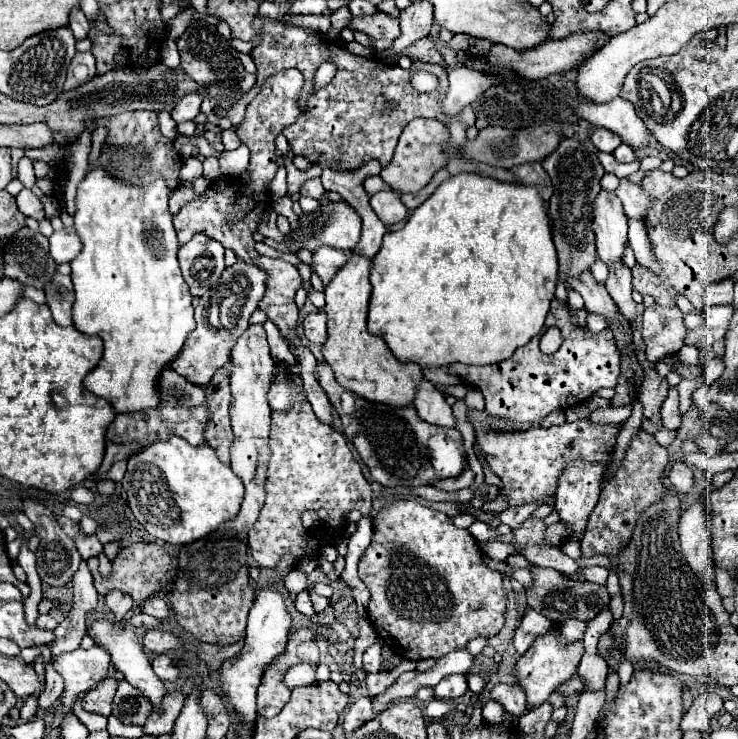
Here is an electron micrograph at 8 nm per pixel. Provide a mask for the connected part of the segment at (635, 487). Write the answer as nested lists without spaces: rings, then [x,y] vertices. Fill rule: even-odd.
[[[638,431],[626,451],[622,467],[604,483],[600,491],[600,501],[588,519],[584,537],[580,541],[584,557],[606,555],[608,551],[620,551],[628,543],[628,539],[632,537],[632,529],[640,519],[640,515],[644,513],[644,509],[662,501],[664,495],[668,493],[666,485],[660,481],[666,465],[668,465],[666,449],[658,445],[652,435]]]

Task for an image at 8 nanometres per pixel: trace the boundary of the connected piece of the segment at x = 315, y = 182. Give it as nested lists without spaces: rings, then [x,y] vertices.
[[[314,177],[314,179],[306,181],[306,183],[302,185],[302,189],[300,189],[300,195],[314,197],[314,199],[320,201],[320,197],[324,195],[324,187],[322,187],[322,183],[320,183],[320,177]]]

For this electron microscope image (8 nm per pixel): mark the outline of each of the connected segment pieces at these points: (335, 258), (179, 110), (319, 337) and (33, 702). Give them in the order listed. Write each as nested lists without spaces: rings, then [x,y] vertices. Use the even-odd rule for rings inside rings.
[[[318,249],[312,257],[312,269],[320,275],[320,279],[324,281],[324,285],[328,283],[328,277],[332,277],[332,273],[336,273],[336,269],[340,269],[340,265],[344,265],[346,255],[344,251],[338,249]]]
[[[186,93],[180,103],[172,109],[172,119],[176,123],[184,123],[194,119],[200,113],[200,105],[202,105],[202,95],[200,93]]]
[[[316,311],[306,315],[306,319],[302,321],[304,327],[304,335],[318,345],[324,345],[328,339],[328,331],[326,331],[326,313],[324,311]]]
[[[31,695],[26,702],[24,703],[23,707],[20,709],[20,718],[24,721],[28,721],[37,710],[38,706],[38,697],[37,695]]]

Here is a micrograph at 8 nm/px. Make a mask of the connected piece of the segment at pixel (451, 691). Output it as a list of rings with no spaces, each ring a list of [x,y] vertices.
[[[448,675],[434,689],[434,699],[456,699],[468,691],[466,675]]]

